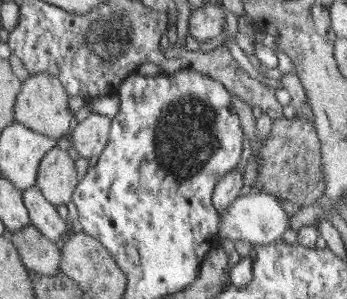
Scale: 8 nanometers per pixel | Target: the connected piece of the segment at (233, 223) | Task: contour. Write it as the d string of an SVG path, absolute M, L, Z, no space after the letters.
M247 191L231 205L231 208L220 214L220 237L232 241L235 245L244 241L254 246L273 243L289 229L288 214L280 206L280 201L274 195Z

